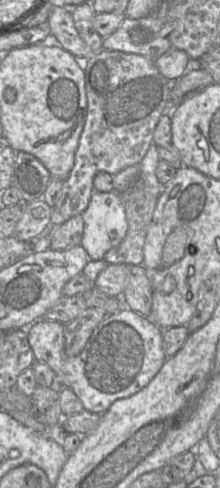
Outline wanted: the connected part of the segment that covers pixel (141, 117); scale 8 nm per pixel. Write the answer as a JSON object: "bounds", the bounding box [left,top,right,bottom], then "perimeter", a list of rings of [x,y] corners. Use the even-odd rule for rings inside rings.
{"bounds":[37,49,173,245],"perimeter":[[[102,49],[84,65],[87,95],[87,117],[75,154],[75,164],[63,182],[61,196],[52,207],[50,224],[37,240],[43,245],[51,229],[81,215],[94,193],[96,174],[106,172],[112,176],[134,165],[139,165],[153,144],[156,126],[169,109],[173,81],[166,79],[154,60],[144,56]]]}

